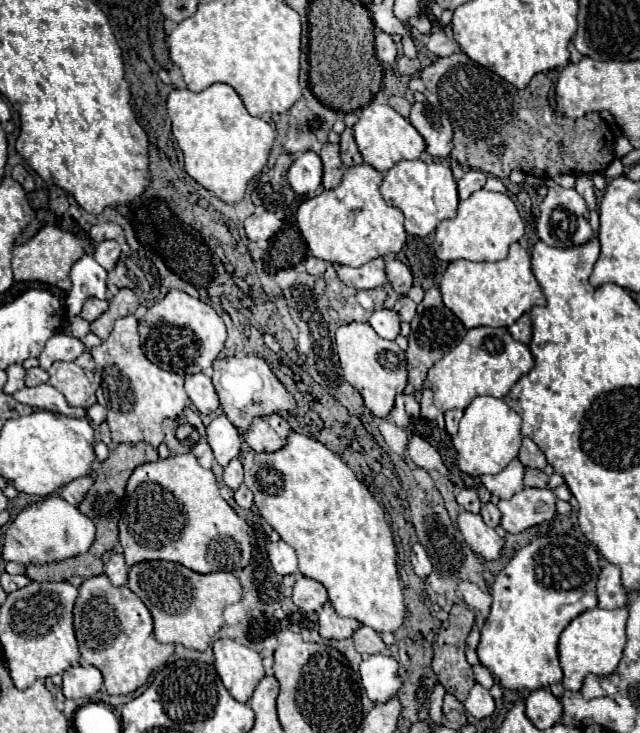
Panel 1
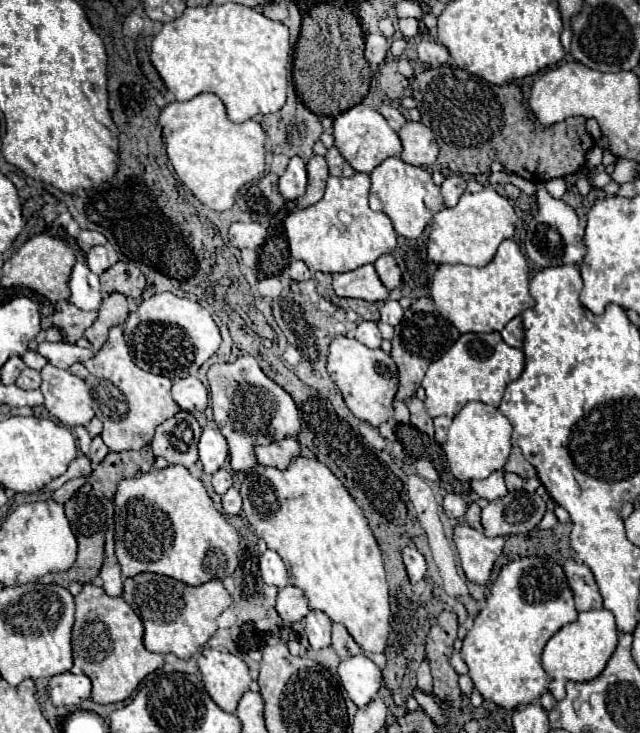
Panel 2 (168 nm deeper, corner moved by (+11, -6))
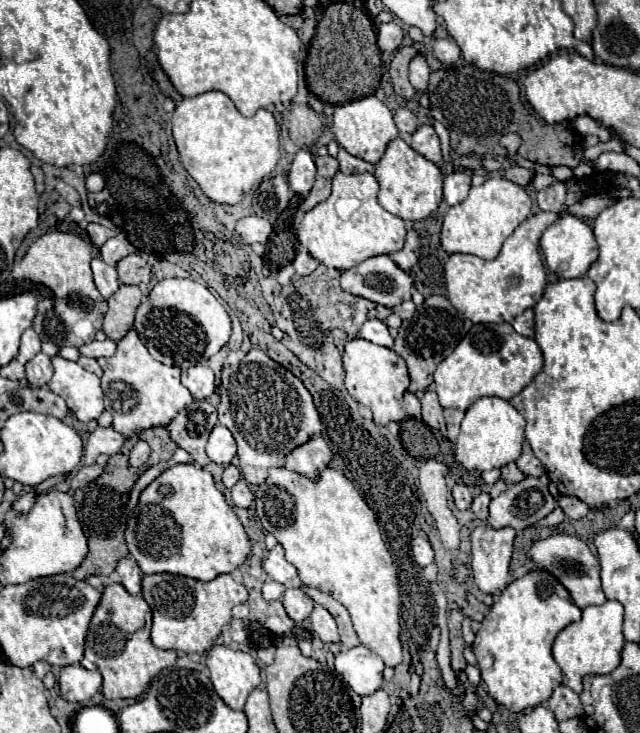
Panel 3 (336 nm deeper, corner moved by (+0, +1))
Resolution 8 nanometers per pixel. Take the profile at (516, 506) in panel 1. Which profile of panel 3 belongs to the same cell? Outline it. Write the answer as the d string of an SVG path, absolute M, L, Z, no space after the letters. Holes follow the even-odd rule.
M526 477L490 501L488 525L494 529L526 529L538 519L552 513L554 507L556 501L550 495L548 487L542 485L536 477Z

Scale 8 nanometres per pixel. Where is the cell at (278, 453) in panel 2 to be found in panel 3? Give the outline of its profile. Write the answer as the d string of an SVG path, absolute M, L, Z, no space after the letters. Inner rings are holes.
M314 435L312 439L308 439L306 443L302 443L300 447L296 447L286 455L286 469L314 479L320 467L328 465L330 457L332 457L332 451L328 443L320 435Z

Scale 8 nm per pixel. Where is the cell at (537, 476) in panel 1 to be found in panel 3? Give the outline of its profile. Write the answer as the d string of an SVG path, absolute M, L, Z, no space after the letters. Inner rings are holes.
M508 463L508 465L502 467L502 479L504 479L508 485L520 483L524 477L526 477L526 475L516 467L516 463Z

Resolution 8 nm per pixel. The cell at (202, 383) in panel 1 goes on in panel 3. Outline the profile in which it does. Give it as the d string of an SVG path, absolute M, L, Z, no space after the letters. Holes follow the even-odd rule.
M190 367L182 371L182 385L192 393L196 401L208 399L216 391L216 381L214 381L214 371L210 367Z

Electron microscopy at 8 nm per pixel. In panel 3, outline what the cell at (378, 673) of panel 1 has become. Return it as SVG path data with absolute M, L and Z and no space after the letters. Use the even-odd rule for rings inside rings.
M364 645L352 647L346 653L340 651L334 665L342 679L362 697L372 695L382 687L384 661Z

